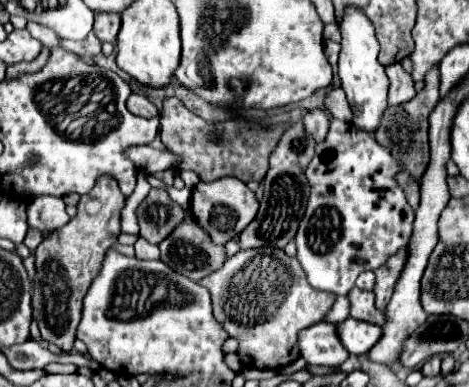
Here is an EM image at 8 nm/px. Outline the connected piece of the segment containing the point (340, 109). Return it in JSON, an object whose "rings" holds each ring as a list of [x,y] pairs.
{"rings":[[[341,88],[331,90],[331,94],[329,94],[327,100],[325,100],[325,108],[327,108],[335,118],[339,118],[339,120],[347,120],[347,122],[349,122],[349,118],[353,116],[353,112],[349,110],[349,104],[347,104],[347,100],[345,100],[345,92],[343,92]]]}

